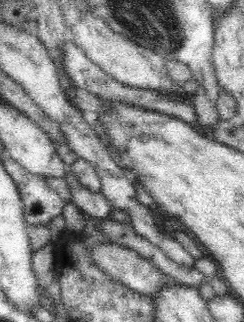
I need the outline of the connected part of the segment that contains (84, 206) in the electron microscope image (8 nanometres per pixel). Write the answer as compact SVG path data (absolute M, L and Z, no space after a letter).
M66 165L66 176L63 178L70 189L72 203L80 209L80 212L92 220L108 220L111 217L112 207L110 202L101 193L91 192L78 181L77 175Z

